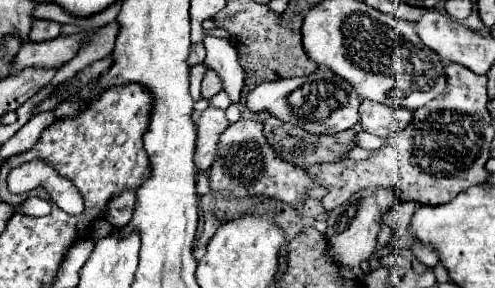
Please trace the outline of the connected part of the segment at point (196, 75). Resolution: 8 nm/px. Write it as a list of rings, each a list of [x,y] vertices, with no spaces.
[[[204,63],[196,64],[190,69],[190,95],[194,101],[198,101],[201,98],[201,82],[207,71]]]

